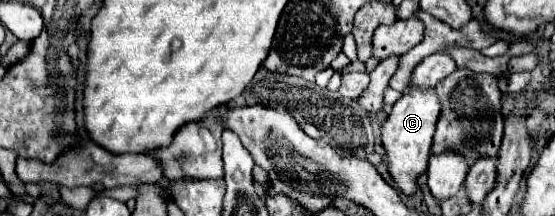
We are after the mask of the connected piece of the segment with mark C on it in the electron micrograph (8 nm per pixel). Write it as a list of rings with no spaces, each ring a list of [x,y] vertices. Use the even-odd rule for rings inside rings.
[[[411,87],[391,109],[391,115],[383,123],[381,143],[387,153],[387,167],[405,195],[411,195],[417,189],[417,179],[427,169],[427,159],[431,155],[431,143],[435,133],[435,123],[441,113],[441,103],[435,87]]]

